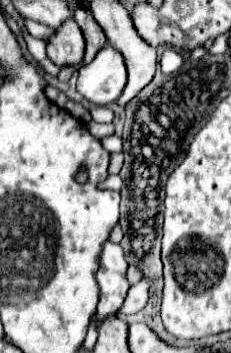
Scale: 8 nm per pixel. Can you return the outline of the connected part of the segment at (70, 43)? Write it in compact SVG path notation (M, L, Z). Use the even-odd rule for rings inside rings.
M70 18L64 20L54 36L46 42L46 56L56 66L76 66L82 62L84 56L84 36L80 34L80 28Z

